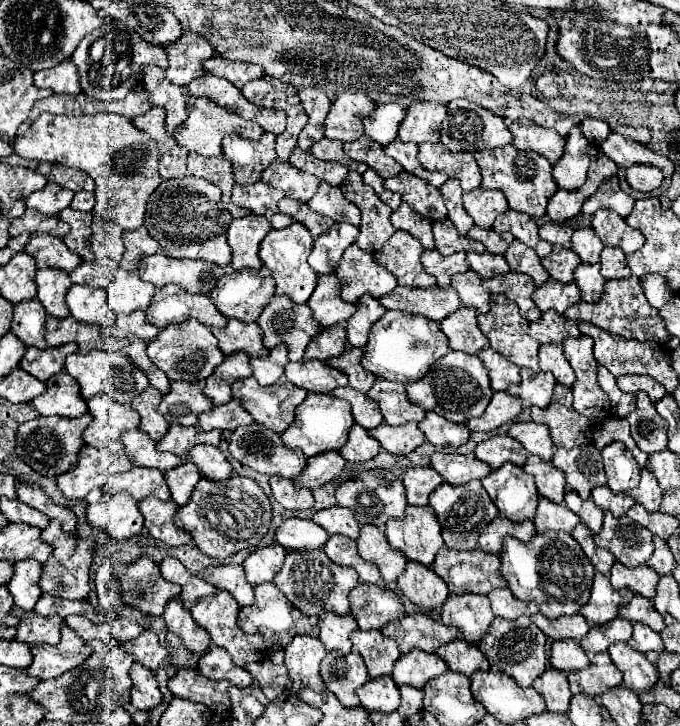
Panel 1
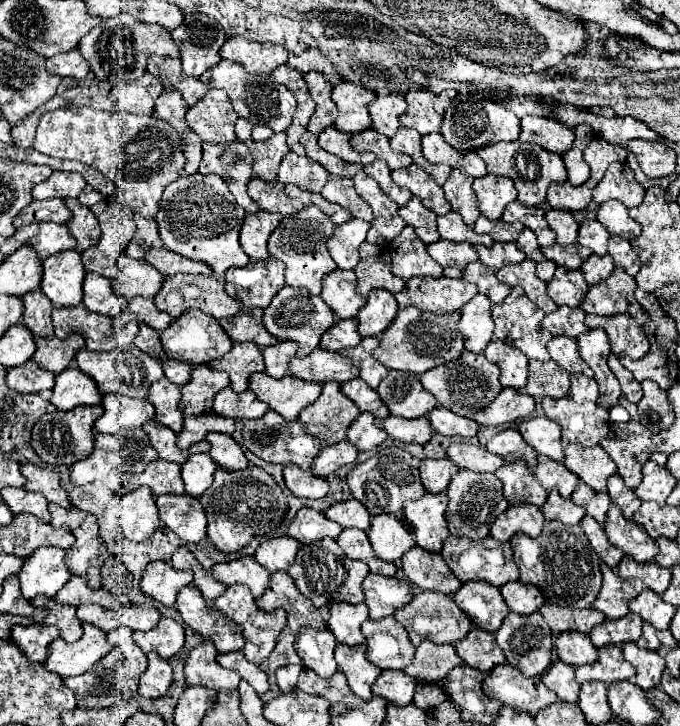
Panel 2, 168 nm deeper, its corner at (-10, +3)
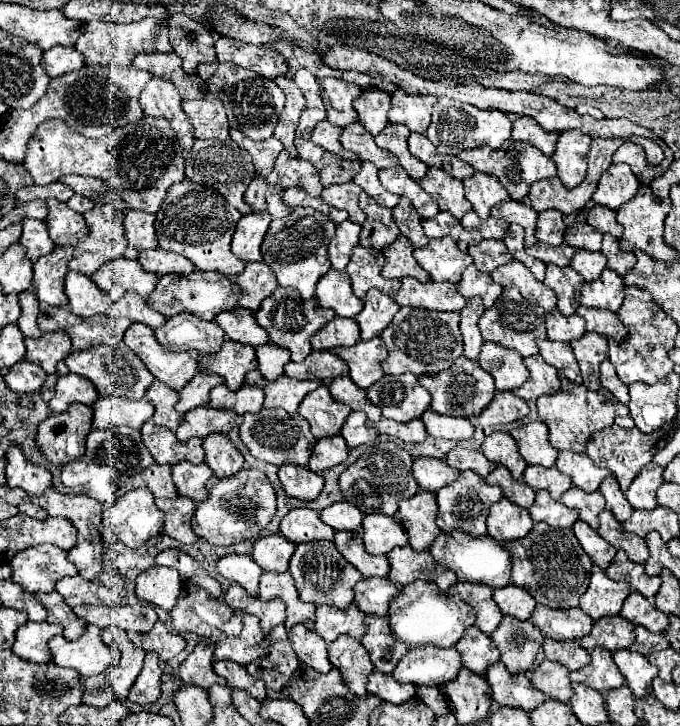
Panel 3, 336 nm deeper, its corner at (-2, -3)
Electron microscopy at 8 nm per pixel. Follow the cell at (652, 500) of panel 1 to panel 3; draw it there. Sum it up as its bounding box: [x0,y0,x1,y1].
[626,463,664,509]

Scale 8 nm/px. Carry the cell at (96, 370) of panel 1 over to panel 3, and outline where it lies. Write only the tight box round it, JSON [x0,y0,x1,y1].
[64,343,154,399]

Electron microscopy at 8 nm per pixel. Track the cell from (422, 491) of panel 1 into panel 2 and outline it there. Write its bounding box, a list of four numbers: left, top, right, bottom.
[420,459,458,493]

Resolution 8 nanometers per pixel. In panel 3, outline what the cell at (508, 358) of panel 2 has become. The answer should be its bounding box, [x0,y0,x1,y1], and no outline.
[478,343,528,391]

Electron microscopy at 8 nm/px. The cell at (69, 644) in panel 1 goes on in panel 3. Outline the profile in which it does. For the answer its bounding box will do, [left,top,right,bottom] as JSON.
[50,625,110,675]

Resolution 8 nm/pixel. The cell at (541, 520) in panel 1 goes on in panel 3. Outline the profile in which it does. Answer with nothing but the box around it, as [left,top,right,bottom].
[530,491,578,529]

